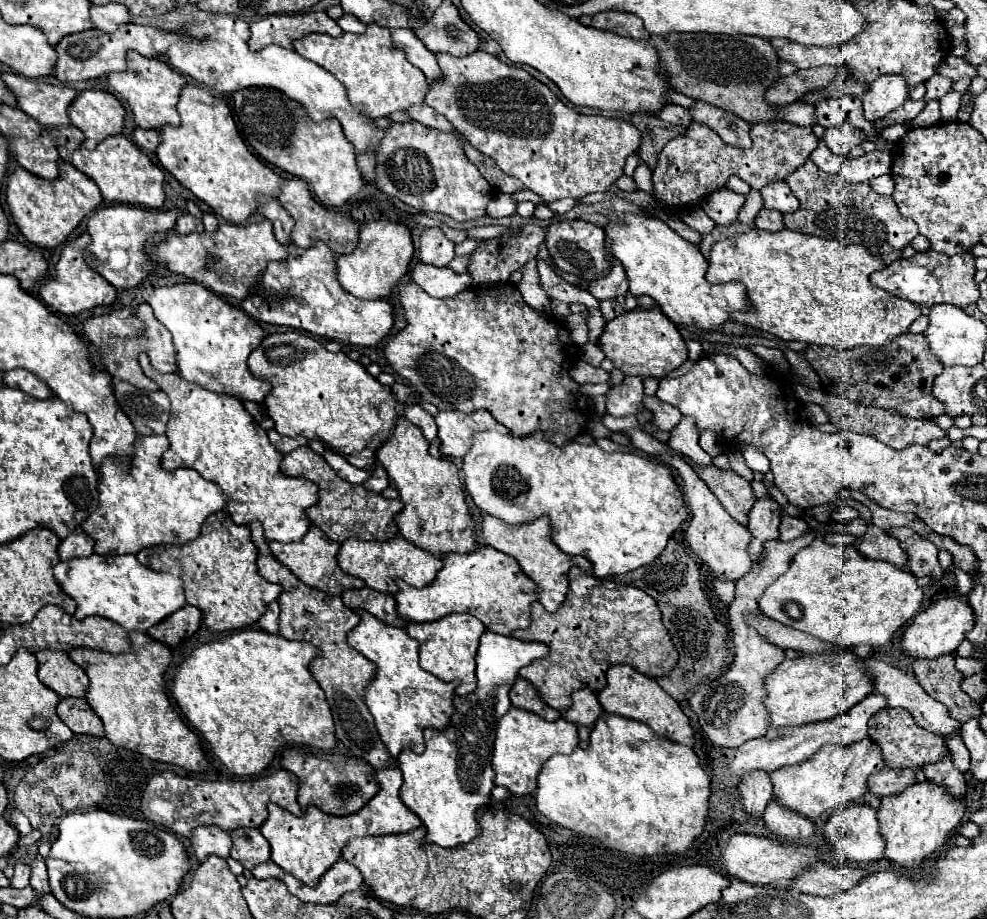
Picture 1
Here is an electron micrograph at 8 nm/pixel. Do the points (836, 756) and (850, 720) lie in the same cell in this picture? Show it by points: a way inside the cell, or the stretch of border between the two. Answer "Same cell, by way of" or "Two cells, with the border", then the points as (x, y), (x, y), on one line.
Two cells, with the border (809, 759), (823, 745), (835, 744), (841, 747), (849, 747), (849, 745), (857, 743), (857, 741), (861, 741), (861, 739), (868, 736)

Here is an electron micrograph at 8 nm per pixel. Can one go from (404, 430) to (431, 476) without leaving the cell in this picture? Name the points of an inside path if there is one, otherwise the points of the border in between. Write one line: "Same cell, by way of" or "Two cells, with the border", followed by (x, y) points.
Same cell, by way of (412, 449)

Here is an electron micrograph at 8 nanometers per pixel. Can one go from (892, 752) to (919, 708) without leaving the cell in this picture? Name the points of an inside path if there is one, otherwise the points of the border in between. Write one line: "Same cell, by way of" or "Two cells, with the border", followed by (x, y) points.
Two cells, with the border (888, 706), (906, 709), (913, 716), (915, 723), (919, 727), (932, 731), (945, 740)

